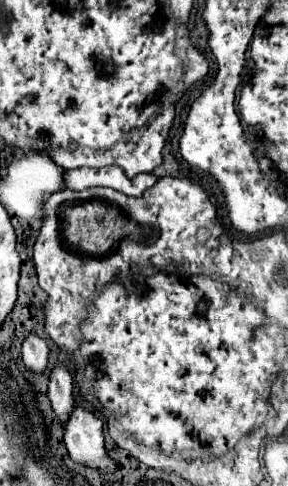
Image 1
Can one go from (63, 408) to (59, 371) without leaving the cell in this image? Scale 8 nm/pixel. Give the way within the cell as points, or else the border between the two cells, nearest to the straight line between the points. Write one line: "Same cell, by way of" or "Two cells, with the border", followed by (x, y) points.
Same cell, by way of (64, 398)

